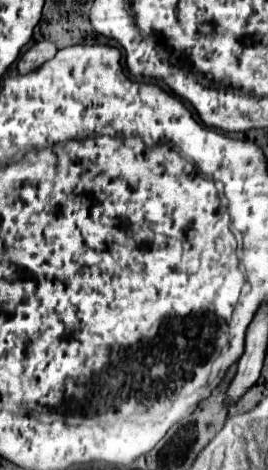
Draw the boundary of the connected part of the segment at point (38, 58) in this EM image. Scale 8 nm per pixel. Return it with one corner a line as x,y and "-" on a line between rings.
39,41
21,55
17,69
19,69
19,73
29,73
29,71
37,69
39,65
43,65
45,61
49,61
55,53
57,53
57,47
51,41

